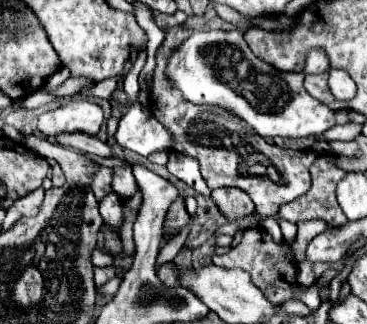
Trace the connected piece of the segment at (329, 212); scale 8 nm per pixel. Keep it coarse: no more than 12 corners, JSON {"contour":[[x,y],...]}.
{"contour":[[318,154],[310,168],[312,188],[282,204],[290,222],[322,218],[346,224],[336,202],[338,170],[332,154]]}

